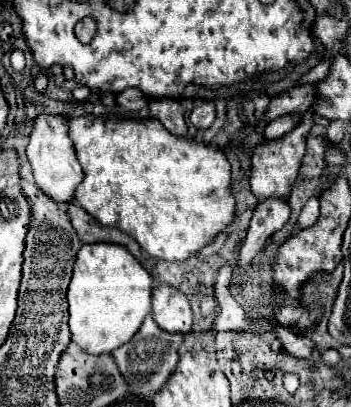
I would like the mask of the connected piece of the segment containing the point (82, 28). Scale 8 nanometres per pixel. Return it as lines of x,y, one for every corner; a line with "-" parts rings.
85,17
75,26
75,34
81,43
90,42
93,38
92,28
96,31
97,22
92,17

